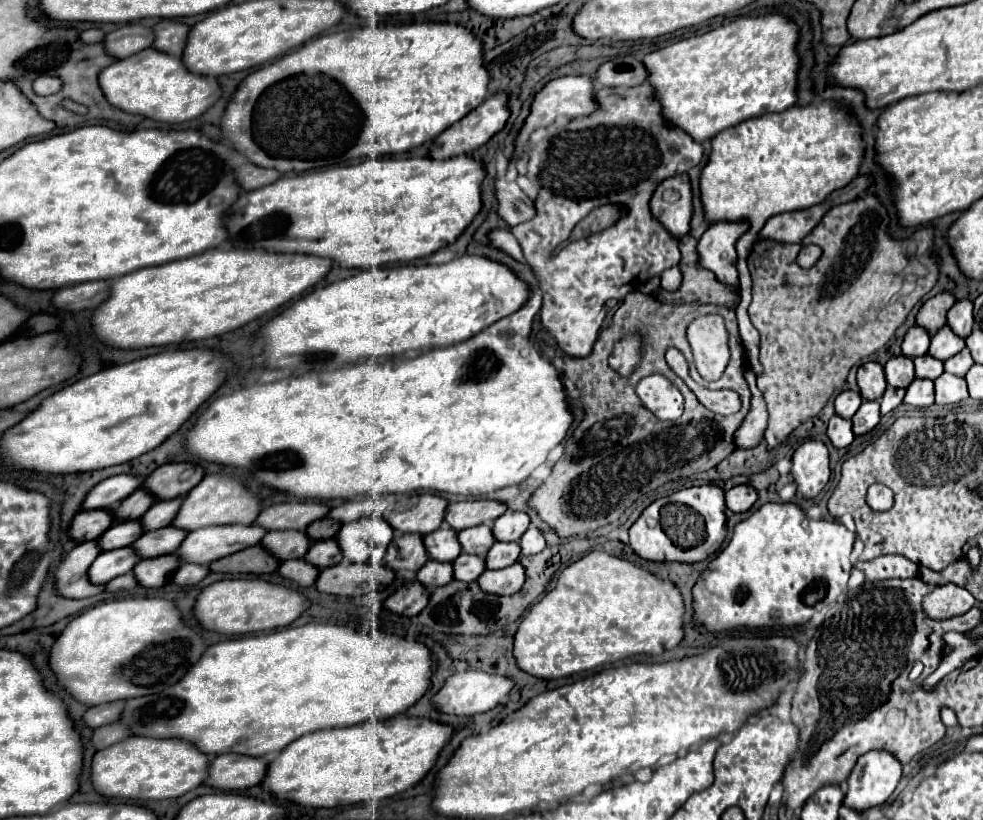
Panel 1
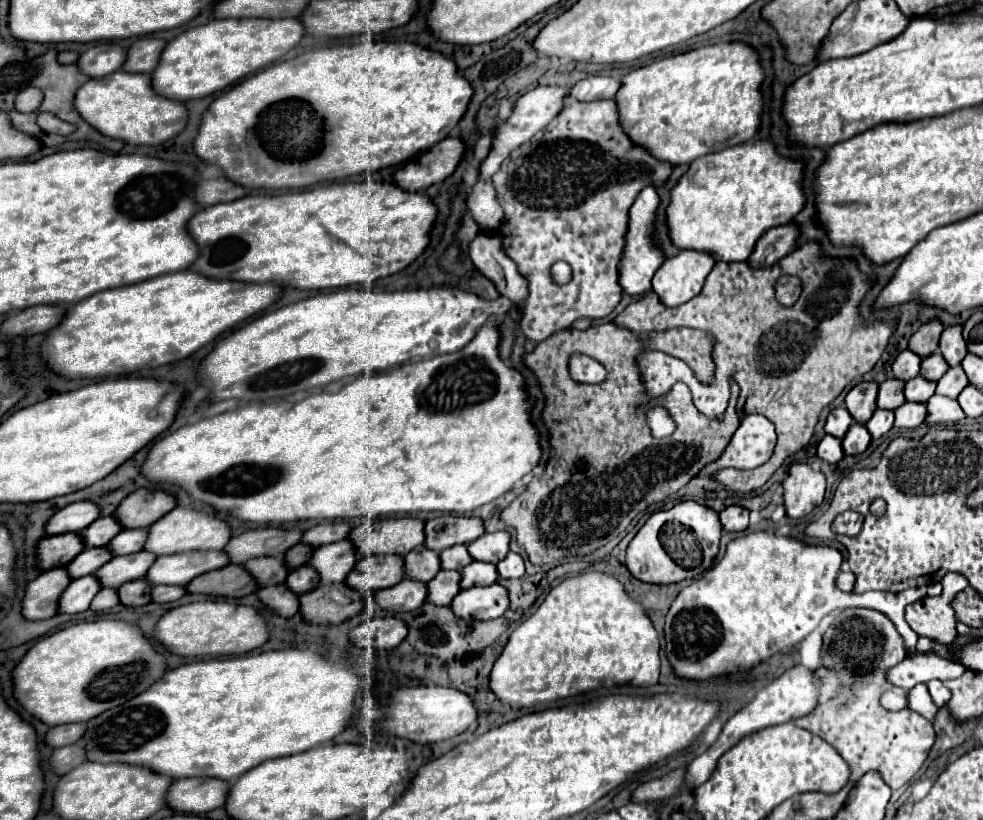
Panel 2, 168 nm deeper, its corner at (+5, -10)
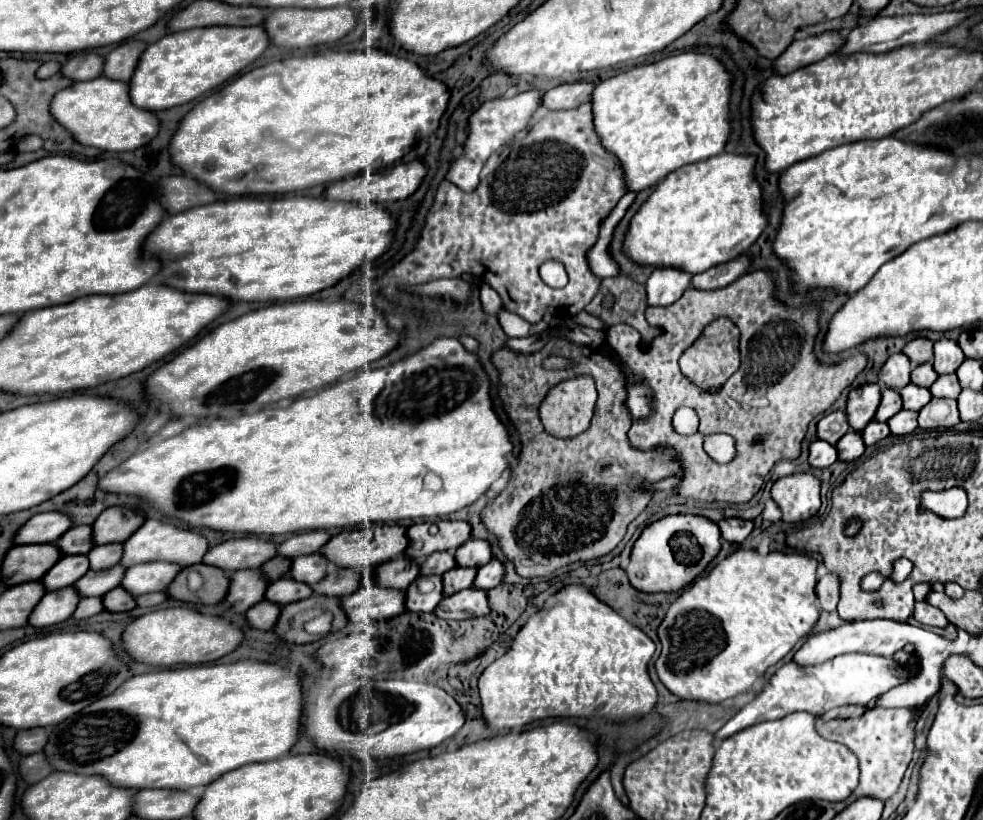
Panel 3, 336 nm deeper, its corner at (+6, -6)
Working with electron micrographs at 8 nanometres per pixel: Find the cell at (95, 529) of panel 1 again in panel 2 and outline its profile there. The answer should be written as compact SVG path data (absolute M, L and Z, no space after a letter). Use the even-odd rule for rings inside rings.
M76 533L42 537L36 547L36 555L38 555L36 565L42 571L50 571L54 567L66 567L82 549L84 543Z

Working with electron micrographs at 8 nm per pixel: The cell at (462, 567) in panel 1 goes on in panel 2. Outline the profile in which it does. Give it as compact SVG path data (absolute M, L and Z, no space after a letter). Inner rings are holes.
M440 571L432 581L428 581L428 603L450 605L456 593L460 593L460 573L458 571Z

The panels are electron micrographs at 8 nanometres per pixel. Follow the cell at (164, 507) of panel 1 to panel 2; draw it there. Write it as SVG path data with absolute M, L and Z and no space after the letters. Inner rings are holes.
M122 529L106 547L114 551L114 557L118 555L130 555L142 551L146 541L146 529Z

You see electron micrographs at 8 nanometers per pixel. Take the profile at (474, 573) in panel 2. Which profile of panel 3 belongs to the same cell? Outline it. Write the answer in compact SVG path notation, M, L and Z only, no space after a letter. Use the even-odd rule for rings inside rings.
M453 567L453 571L447 571L443 575L445 595L453 595L461 589L473 587L475 577L477 577L477 567Z

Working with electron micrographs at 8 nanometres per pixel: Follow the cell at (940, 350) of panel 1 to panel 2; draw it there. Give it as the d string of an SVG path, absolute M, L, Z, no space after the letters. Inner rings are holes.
M934 353L926 359L922 359L922 363L920 363L920 375L928 381L938 381L946 371L948 371L948 367L940 353Z

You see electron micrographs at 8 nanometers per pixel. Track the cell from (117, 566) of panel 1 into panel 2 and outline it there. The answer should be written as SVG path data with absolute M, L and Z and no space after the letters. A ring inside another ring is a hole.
M86 575L80 579L70 581L70 587L62 593L62 599L58 601L58 613L82 613L90 607L90 601L100 591L100 583L94 575Z

